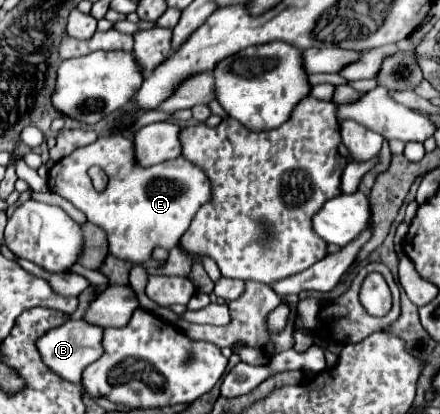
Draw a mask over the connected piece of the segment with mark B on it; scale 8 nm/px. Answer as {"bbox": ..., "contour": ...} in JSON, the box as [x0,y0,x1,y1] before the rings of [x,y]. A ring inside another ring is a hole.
{"bbox":[37,321,103,397],"contour":[[[67,321],[47,333],[43,333],[39,339],[37,339],[37,351],[43,359],[43,363],[53,371],[57,373],[61,379],[69,381],[69,383],[75,383],[75,385],[81,385],[81,393],[83,397],[91,397],[87,393],[87,389],[83,387],[83,381],[81,381],[81,373],[83,369],[101,357],[101,335],[103,335],[103,329],[95,327],[95,325],[87,325],[85,321]]]}

